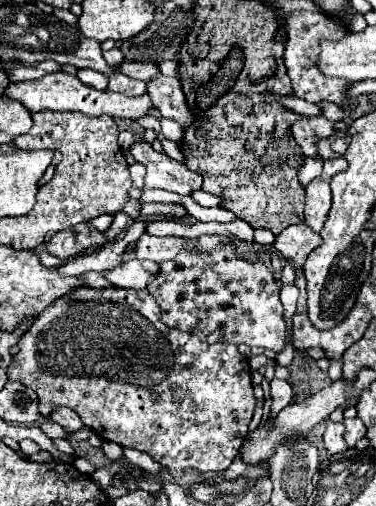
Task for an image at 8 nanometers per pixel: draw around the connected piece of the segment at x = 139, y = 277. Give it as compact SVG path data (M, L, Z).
M129 259L121 265L117 265L111 271L103 271L103 277L113 283L115 287L127 287L127 289L145 289L145 285L151 281L151 277L159 271L159 265L153 261L141 261L141 259Z

